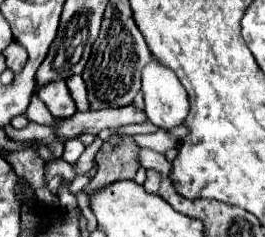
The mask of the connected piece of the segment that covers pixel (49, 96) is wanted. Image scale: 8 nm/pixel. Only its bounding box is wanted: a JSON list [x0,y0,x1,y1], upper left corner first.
[38,81,76,119]

